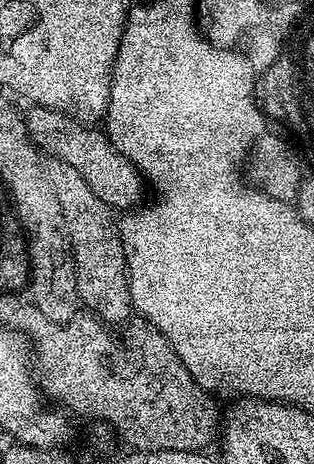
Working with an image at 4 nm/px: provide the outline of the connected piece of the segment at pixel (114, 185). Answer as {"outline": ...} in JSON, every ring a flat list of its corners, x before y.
{"outline":[[33,106,27,113,32,117,30,123,36,136,35,144,46,153,49,151,50,157,71,162,71,166,75,166,75,170,87,178,87,186,91,186,91,190,95,190,95,194,99,194,99,198,103,198,110,208,129,210,142,203,143,180,137,167,115,147,104,131,96,132,93,129,96,127,57,112,54,108]]}

